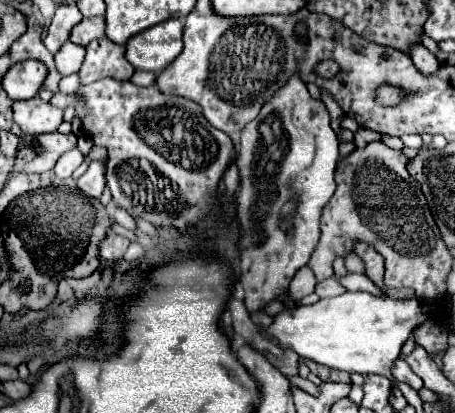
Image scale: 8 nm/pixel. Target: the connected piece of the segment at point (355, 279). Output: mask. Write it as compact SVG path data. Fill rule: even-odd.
M346 273L346 275L338 277L338 281L342 283L342 287L346 291L366 291L366 293L372 293L372 295L378 295L378 297L386 297L386 293L382 289L378 289L366 275Z

